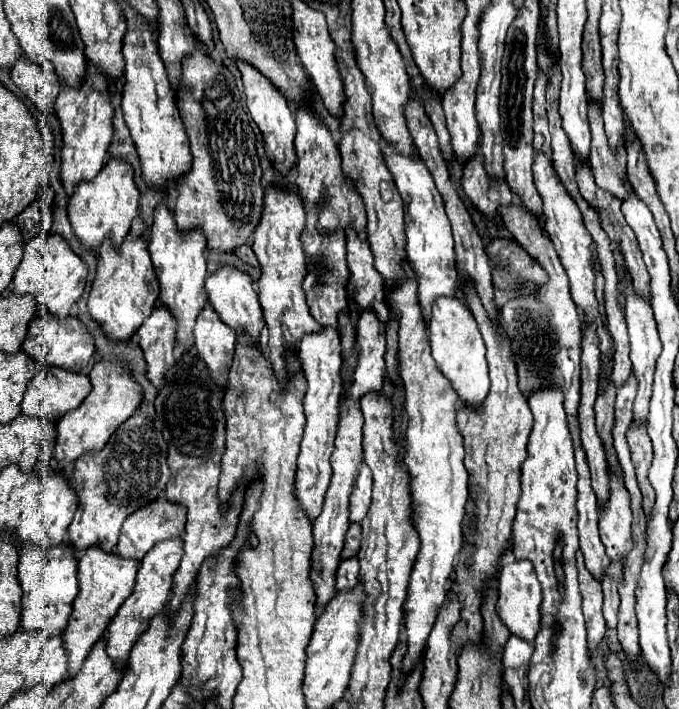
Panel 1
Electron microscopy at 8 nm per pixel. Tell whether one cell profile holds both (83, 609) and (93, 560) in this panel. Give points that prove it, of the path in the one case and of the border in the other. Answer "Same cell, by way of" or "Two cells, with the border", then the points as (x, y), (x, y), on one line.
Same cell, by way of (98, 594)

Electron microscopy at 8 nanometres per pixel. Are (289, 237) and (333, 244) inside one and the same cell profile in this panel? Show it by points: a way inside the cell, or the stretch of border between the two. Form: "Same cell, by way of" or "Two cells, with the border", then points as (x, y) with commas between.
Two cells, with the border (309, 212), (303, 233), (301, 234), (303, 250), (307, 256), (307, 275), (304, 277), (303, 288), (310, 313), (319, 323)

